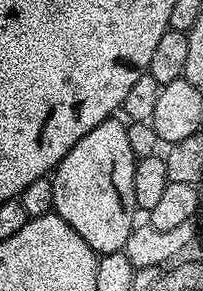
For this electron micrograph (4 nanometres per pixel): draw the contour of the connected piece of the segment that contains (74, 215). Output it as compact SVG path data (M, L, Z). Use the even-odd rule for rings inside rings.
M113 117L102 121L98 125L94 125L94 129L90 129L90 133L86 133L86 137L82 137L82 141L78 141L78 145L74 145L74 149L70 149L70 153L66 153L66 157L62 157L62 161L56 166L50 178L54 185L54 205L52 211L62 217L62 221L66 221L66 225L70 225L70 229L74 229L74 233L78 233L78 237L82 237L82 241L86 241L86 245L90 245L90 249L100 255L109 255L115 251L123 251L126 241L130 237L132 228L137 226L138 208L134 201L134 169L136 168L137 157L134 149L130 149L130 137L128 136L128 128L119 118Z

